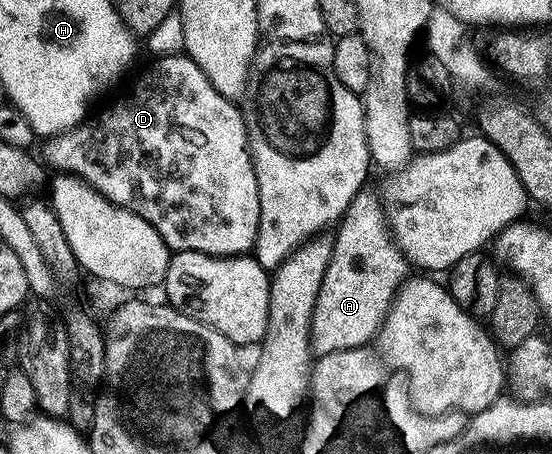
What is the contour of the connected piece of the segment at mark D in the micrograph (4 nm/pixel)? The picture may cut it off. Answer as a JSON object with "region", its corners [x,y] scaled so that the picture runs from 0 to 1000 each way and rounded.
{"region":[[[326,121],[326,126],[295,126],[290,134],[281,134],[252,172],[245,178],[245,189],[225,209],[217,222],[203,227],[196,240],[187,240],[172,260],[152,264],[149,271],[136,278],[134,284],[123,284],[120,293],[111,293],[103,302],[94,302],[83,313],[85,319],[85,355],[83,361],[94,363],[100,377],[107,381],[127,381],[130,390],[145,390],[161,412],[174,416],[190,438],[197,438],[208,452],[217,452],[221,460],[232,460],[236,469],[255,474],[255,482],[263,482],[263,491],[270,491],[270,500],[277,500],[277,509],[284,509],[284,518],[292,518],[292,526],[303,537],[303,546],[312,553],[333,548],[335,553],[357,553],[359,557],[375,557],[382,566],[431,566],[447,562],[460,551],[462,529],[466,526],[466,509],[469,507],[469,485],[473,482],[473,438],[469,436],[469,414],[466,412],[466,385],[462,383],[462,363],[455,357],[455,322],[447,308],[449,269],[433,251],[433,240],[420,216],[400,209],[400,200],[393,200],[393,192],[386,192],[386,183],[379,183],[379,174],[371,165],[371,156],[364,156],[364,148],[357,148],[357,139],[348,126]]]}

